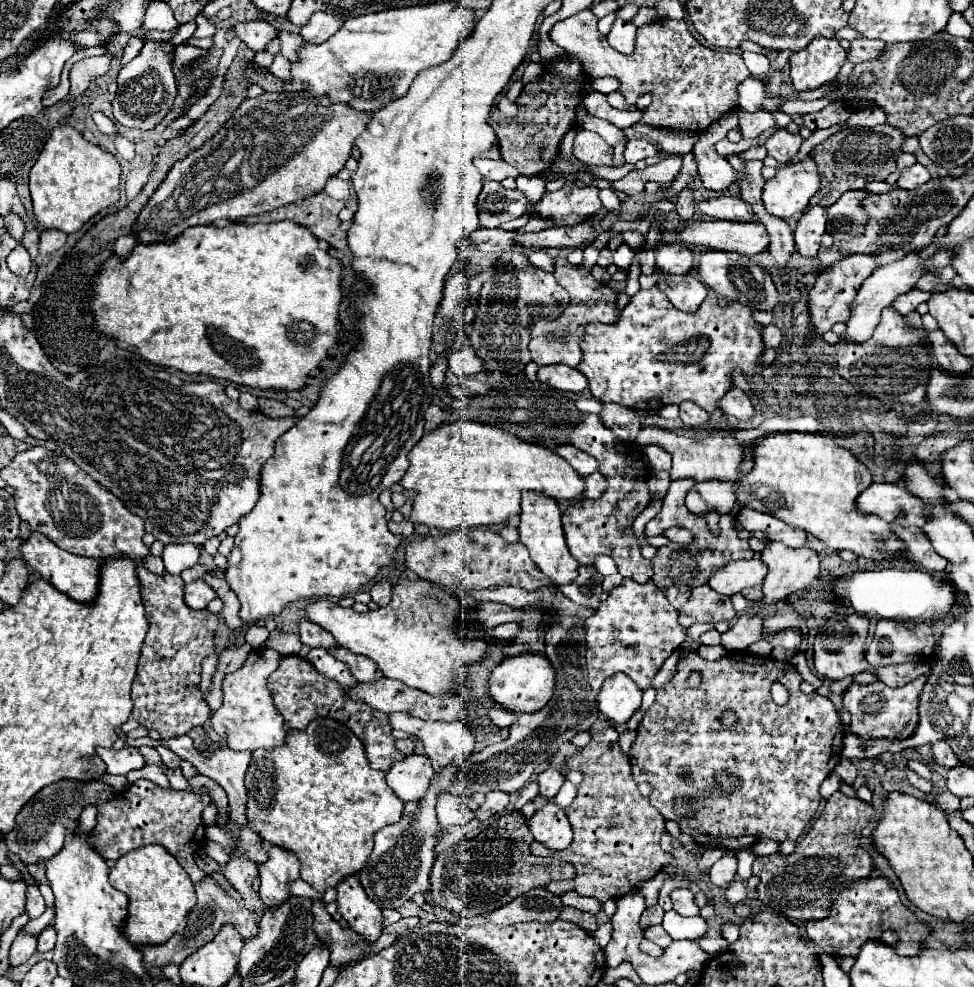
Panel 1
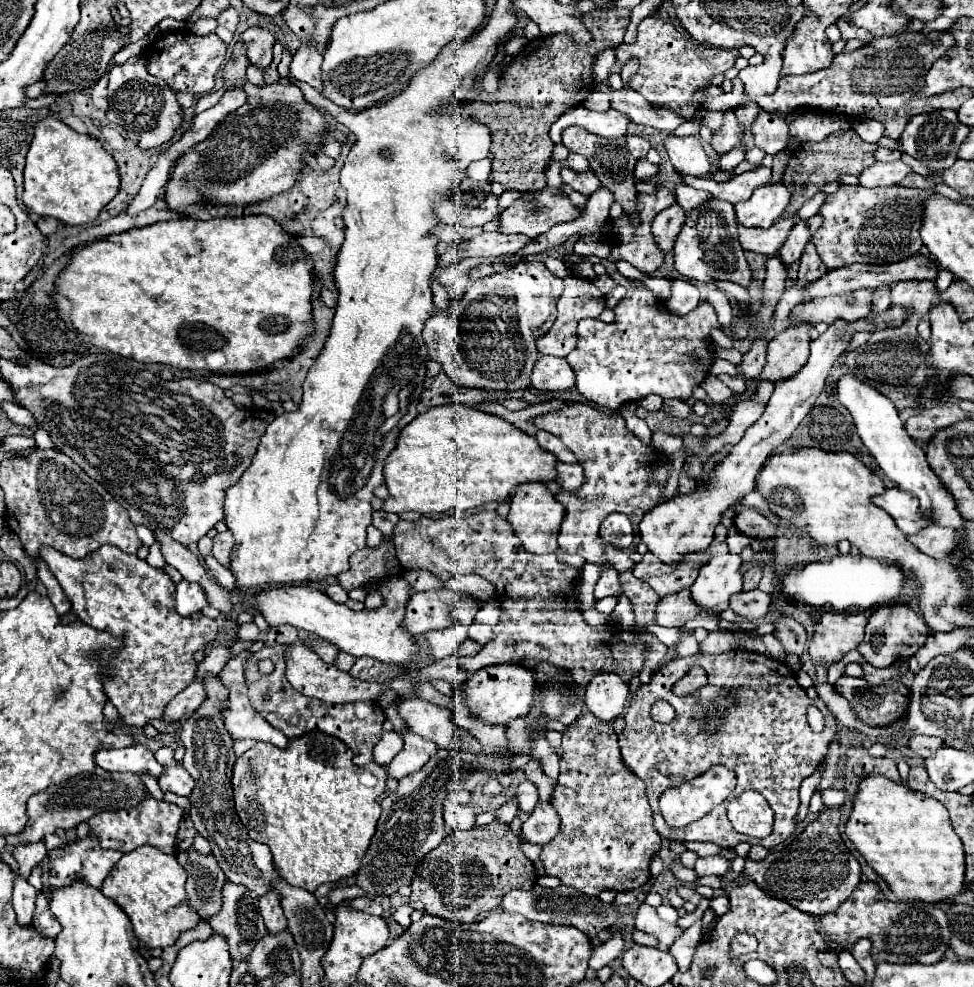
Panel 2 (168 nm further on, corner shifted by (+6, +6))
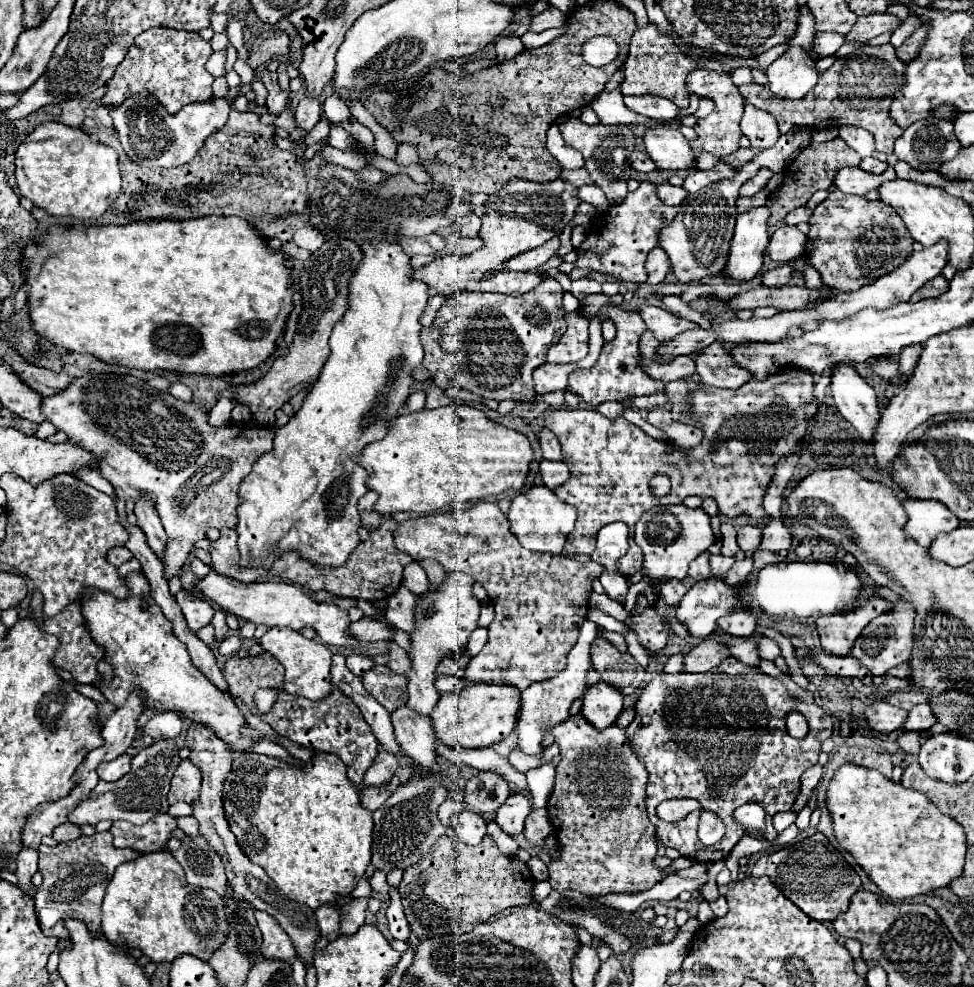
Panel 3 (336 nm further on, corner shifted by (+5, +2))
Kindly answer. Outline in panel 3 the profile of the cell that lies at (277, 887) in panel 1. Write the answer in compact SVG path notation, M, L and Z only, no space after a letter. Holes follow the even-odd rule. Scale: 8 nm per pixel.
M264 911L254 913L256 923L262 931L262 957L264 959L280 959L280 961L292 961L296 957L296 949L290 941L290 937L284 933L284 929L276 923L274 917L270 917Z

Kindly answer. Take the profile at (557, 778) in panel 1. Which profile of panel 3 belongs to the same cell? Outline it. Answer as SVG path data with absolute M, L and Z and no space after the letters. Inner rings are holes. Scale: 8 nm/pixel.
M514 793L512 797L506 799L506 803L502 805L502 809L498 809L496 813L496 823L498 827L508 833L508 835L518 835L524 829L524 819L526 815L532 811L532 805L528 801L526 795L522 793Z

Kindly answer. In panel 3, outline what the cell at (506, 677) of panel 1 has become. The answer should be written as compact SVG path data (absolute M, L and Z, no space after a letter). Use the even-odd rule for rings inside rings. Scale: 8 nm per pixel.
M470 685L458 693L446 693L430 713L434 735L440 743L462 749L482 749L502 741L516 727L520 691L510 685Z

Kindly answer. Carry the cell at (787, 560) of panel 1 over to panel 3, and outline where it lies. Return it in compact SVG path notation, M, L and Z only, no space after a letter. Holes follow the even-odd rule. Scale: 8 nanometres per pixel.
M736 609L718 619L718 631L734 637L750 637L756 629L756 617L746 609Z

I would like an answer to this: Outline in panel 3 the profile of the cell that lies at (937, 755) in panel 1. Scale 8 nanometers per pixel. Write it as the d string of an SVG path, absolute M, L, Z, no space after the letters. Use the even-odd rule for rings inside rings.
M904 731L904 733L900 733L900 737L898 737L898 745L900 745L900 749L902 749L904 753L908 753L908 755L918 755L918 749L920 749L918 739L920 739L920 733Z

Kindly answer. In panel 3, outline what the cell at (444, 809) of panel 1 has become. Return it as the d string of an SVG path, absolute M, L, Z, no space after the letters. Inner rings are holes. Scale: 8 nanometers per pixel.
M466 809L452 817L450 827L456 831L460 841L464 841L468 845L478 845L482 841L482 837L486 835L486 821L484 821L484 817L478 815L478 813L466 811Z

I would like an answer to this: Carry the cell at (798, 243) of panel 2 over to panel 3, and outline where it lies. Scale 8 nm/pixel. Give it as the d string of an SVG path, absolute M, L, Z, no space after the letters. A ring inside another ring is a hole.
M778 265L774 269L768 269L762 273L762 283L766 287L782 287L790 281L792 275L792 267L790 265Z

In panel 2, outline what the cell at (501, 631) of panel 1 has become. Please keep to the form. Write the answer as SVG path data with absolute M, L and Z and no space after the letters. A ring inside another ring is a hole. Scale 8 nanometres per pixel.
M481 623L469 625L469 639L485 645L491 637L493 637L493 627L491 625L481 625Z

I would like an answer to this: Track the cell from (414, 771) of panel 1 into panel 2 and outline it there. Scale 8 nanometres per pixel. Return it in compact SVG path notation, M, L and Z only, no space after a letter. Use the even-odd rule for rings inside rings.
M403 731L401 737L405 741L403 751L397 753L389 765L385 765L387 775L397 781L401 777L407 777L407 775L419 771L437 753L437 745L433 745L433 741L427 741L411 731Z

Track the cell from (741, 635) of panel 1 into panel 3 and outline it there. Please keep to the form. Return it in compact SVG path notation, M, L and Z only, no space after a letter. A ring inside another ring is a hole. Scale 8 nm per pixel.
M708 637L700 645L696 645L690 653L684 655L682 671L684 673L708 673L714 667L718 667L726 657L730 657L728 647Z

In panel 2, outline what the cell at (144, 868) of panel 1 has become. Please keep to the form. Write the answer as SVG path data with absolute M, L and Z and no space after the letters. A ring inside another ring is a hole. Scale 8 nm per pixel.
M143 845L129 851L115 863L111 873L105 877L101 891L127 913L133 923L135 937L149 949L155 949L173 945L183 931L199 923L197 913L189 907L185 879L187 873L177 863L175 855L161 853L151 845Z

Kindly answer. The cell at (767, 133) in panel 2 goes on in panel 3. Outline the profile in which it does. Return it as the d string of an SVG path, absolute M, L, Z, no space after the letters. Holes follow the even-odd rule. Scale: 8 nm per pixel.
M744 103L744 115L740 121L740 129L750 139L752 147L758 147L760 151L770 149L780 137L774 117L770 117L770 113L762 109L756 109L750 103Z

